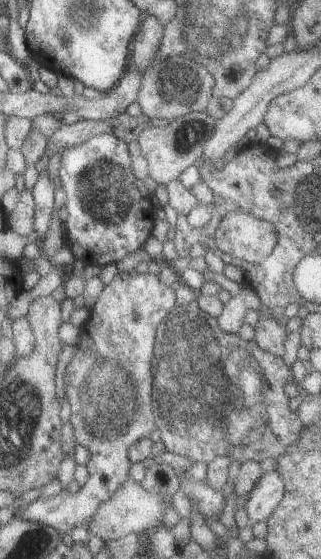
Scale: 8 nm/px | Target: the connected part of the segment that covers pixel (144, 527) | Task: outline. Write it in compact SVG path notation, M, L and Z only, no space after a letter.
M128 478L110 498L96 507L92 516L84 522L84 527L90 536L97 536L103 542L120 538L128 533L145 536L152 529L161 526L162 515L168 507L167 500L145 491L138 482Z

